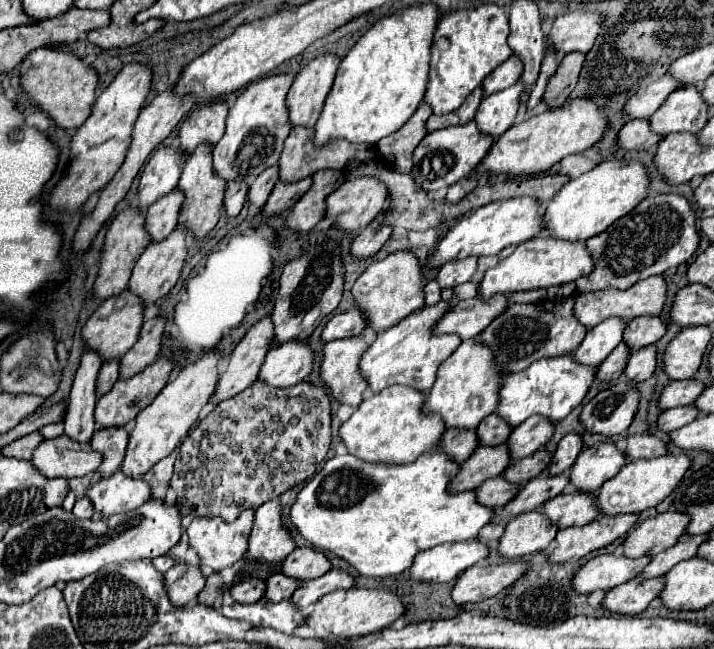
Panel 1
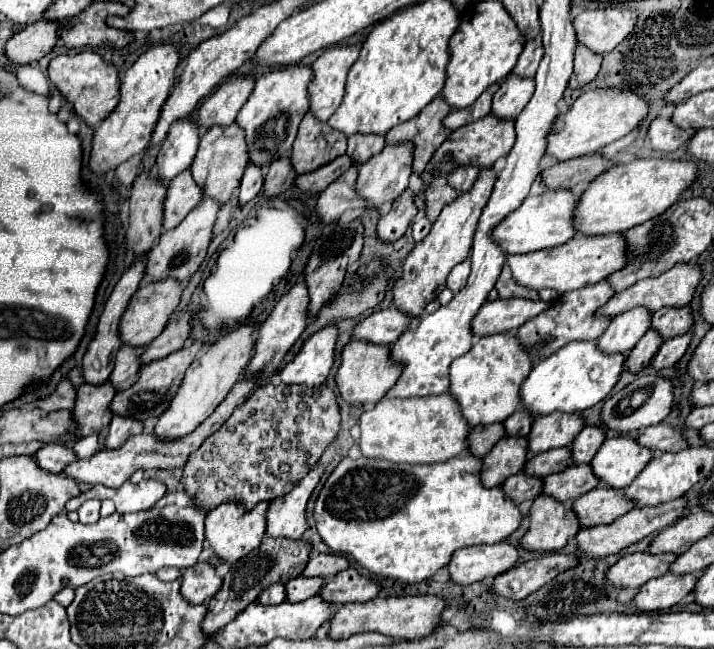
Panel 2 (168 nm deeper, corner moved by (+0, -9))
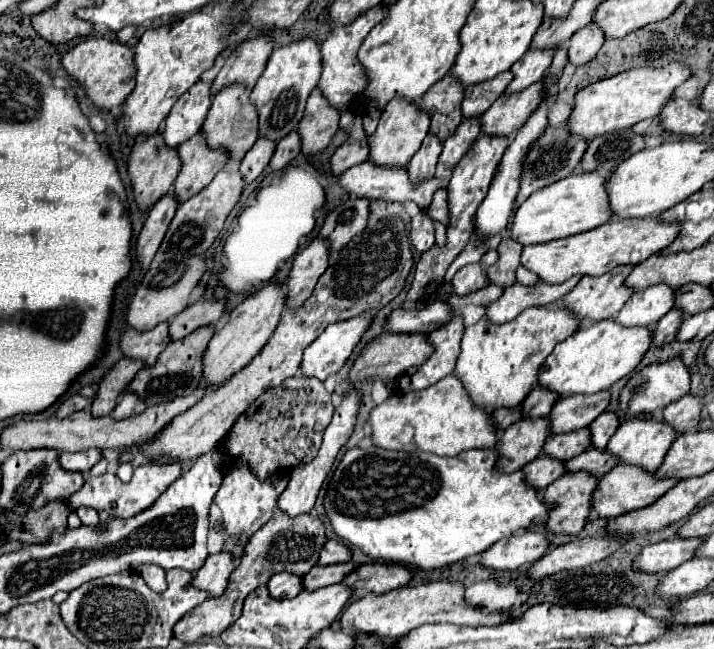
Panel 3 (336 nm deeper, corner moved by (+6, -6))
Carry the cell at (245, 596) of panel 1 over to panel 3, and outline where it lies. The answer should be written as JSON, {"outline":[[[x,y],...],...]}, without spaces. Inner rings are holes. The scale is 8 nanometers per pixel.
{"outline":[[[280,572],[268,580],[268,590],[272,598],[290,598],[300,592],[300,578],[290,572]]]}

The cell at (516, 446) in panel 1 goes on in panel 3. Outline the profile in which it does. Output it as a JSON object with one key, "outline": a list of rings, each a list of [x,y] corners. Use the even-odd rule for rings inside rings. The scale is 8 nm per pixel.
{"outline":[[[598,392],[596,396],[564,396],[556,400],[548,414],[550,432],[566,434],[586,428],[596,416],[600,416],[608,404],[610,394]]]}

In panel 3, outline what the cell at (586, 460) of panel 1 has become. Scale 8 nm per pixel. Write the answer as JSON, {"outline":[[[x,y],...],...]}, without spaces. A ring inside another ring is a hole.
{"outline":[[[632,418],[618,426],[610,438],[606,452],[616,456],[622,464],[638,466],[646,472],[654,472],[668,452],[676,432],[652,418]]]}

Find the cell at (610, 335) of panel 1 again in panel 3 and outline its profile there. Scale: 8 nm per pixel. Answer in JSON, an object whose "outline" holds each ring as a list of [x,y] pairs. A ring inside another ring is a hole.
{"outline":[[[664,284],[634,292],[622,306],[616,322],[624,328],[652,328],[656,320],[660,320],[668,310],[672,310],[672,300],[674,290]]]}

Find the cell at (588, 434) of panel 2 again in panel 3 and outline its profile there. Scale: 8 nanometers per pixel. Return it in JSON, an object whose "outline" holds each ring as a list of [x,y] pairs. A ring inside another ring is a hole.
{"outline":[[[600,414],[590,426],[590,438],[592,438],[592,446],[594,448],[606,448],[608,440],[612,438],[612,434],[618,428],[618,418],[616,414]]]}

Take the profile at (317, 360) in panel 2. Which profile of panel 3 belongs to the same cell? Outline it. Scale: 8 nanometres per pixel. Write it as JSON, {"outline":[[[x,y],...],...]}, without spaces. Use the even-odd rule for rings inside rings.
{"outline":[[[360,314],[356,318],[330,324],[306,350],[300,366],[302,376],[314,376],[318,380],[326,380],[330,374],[336,374],[352,348],[358,344],[360,336],[370,324],[370,314]]]}

